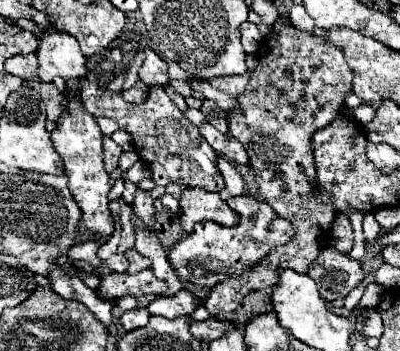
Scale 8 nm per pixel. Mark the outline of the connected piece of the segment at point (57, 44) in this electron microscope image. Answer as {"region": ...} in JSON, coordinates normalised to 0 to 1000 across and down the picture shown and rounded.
{"region":[[[108,94],[98,117],[98,219],[128,236],[133,219],[153,225],[208,225],[218,214],[213,157],[198,123],[168,94]]]}

